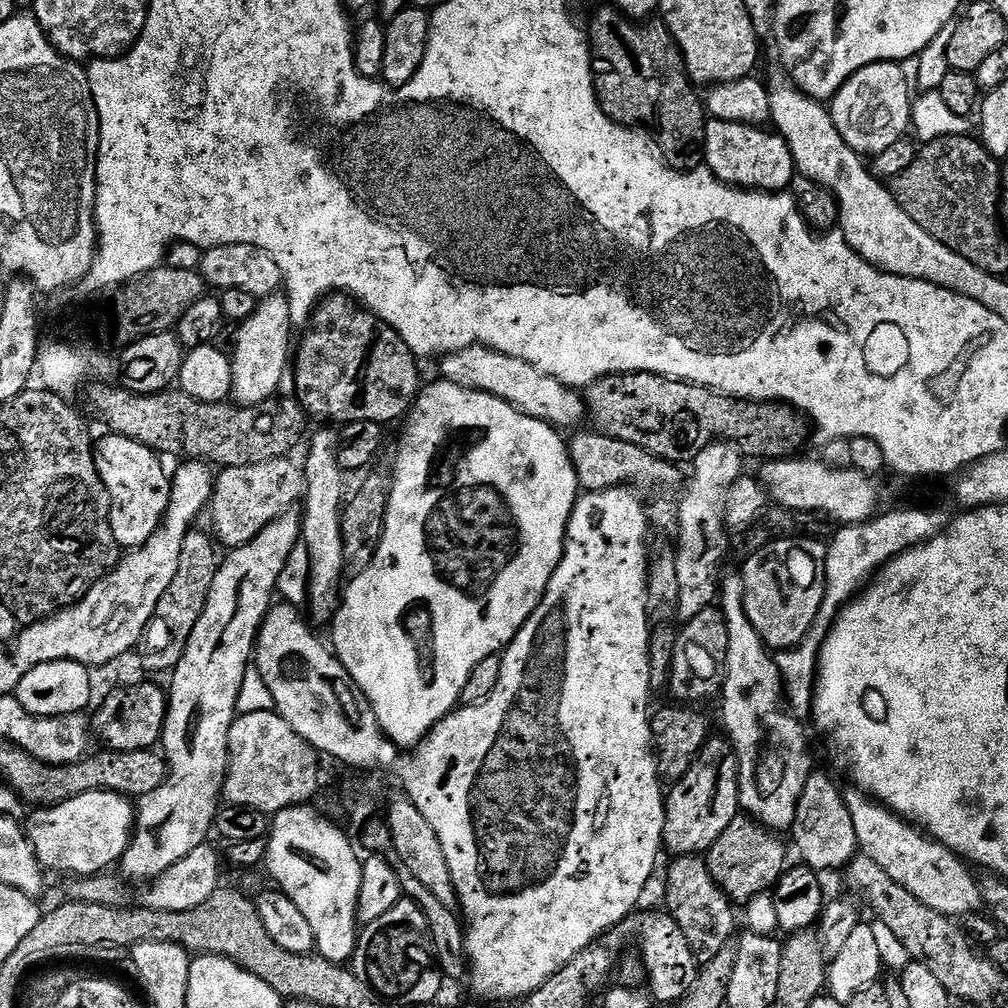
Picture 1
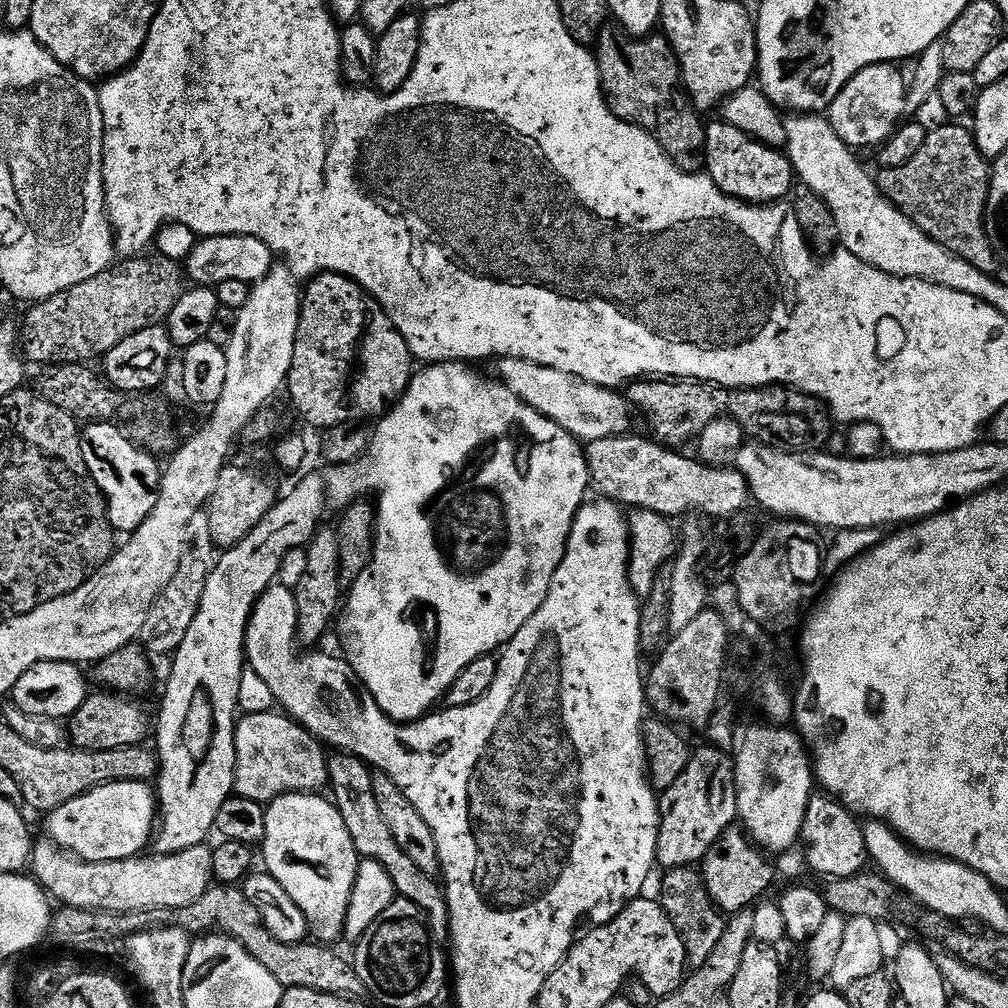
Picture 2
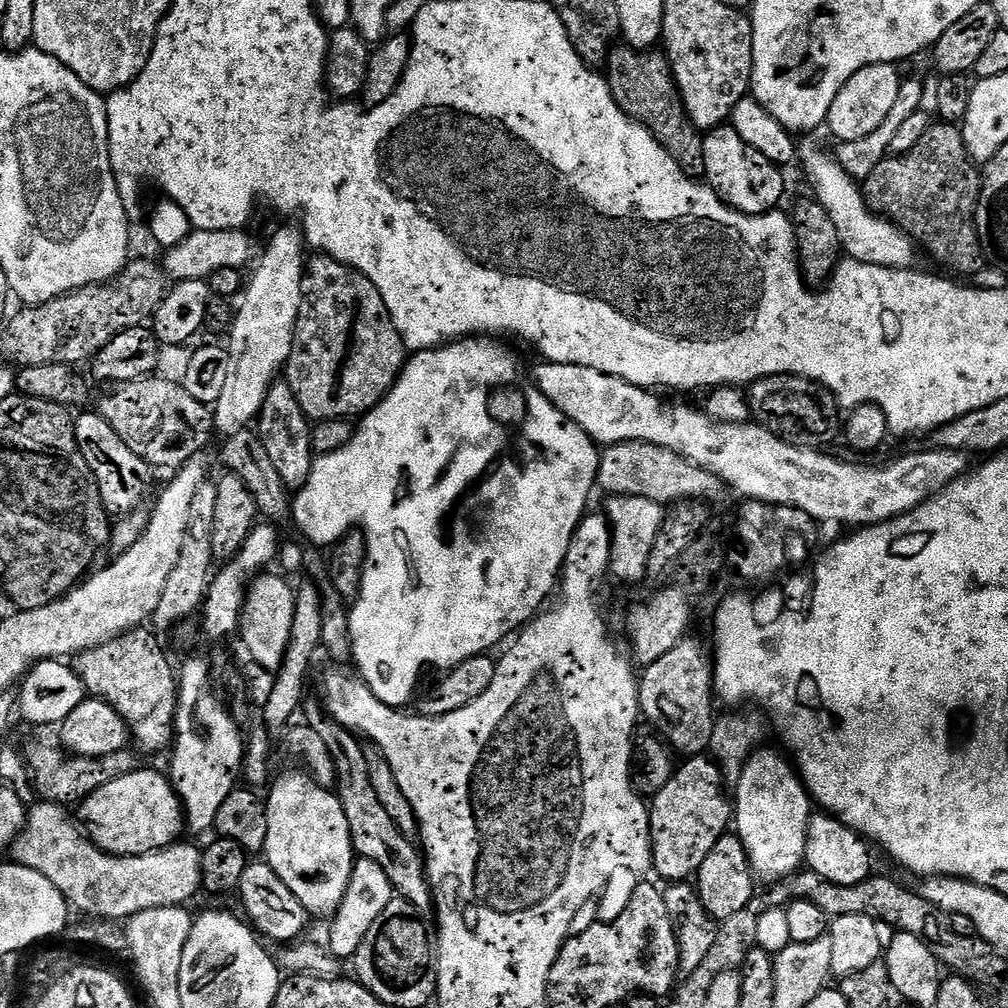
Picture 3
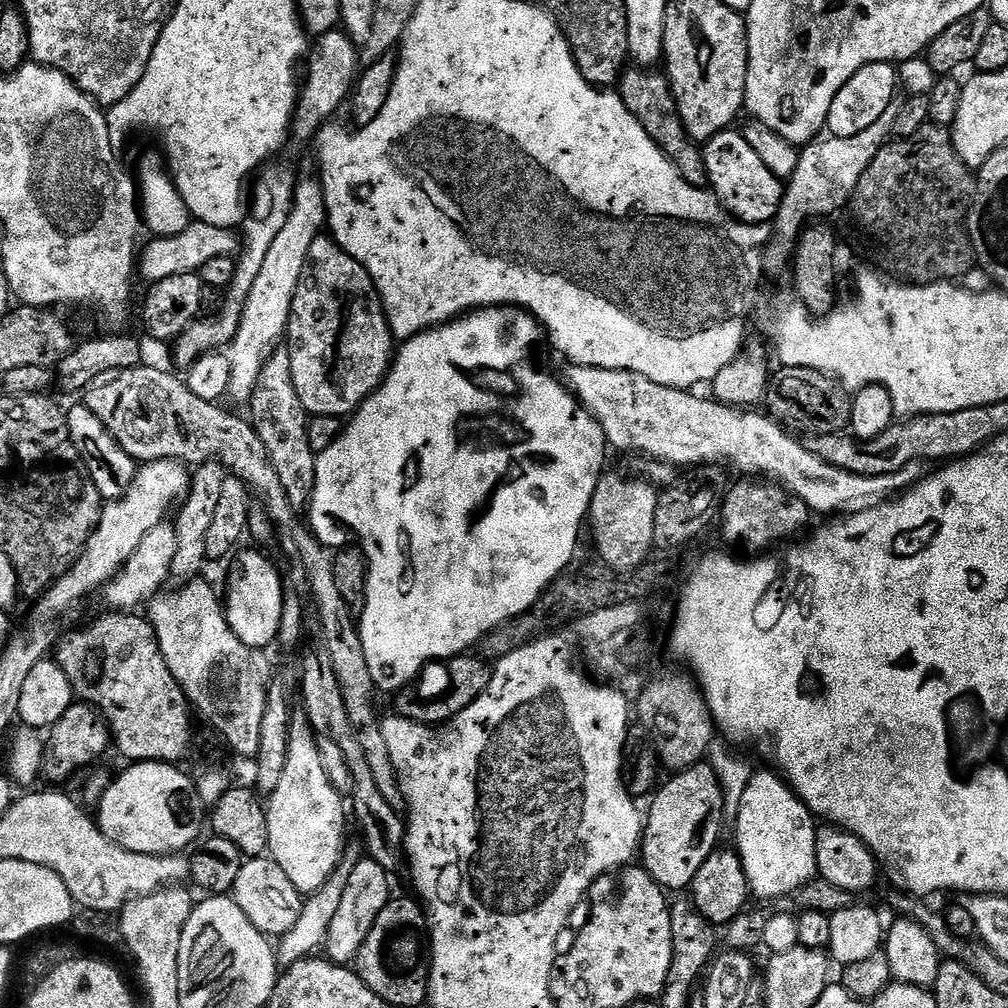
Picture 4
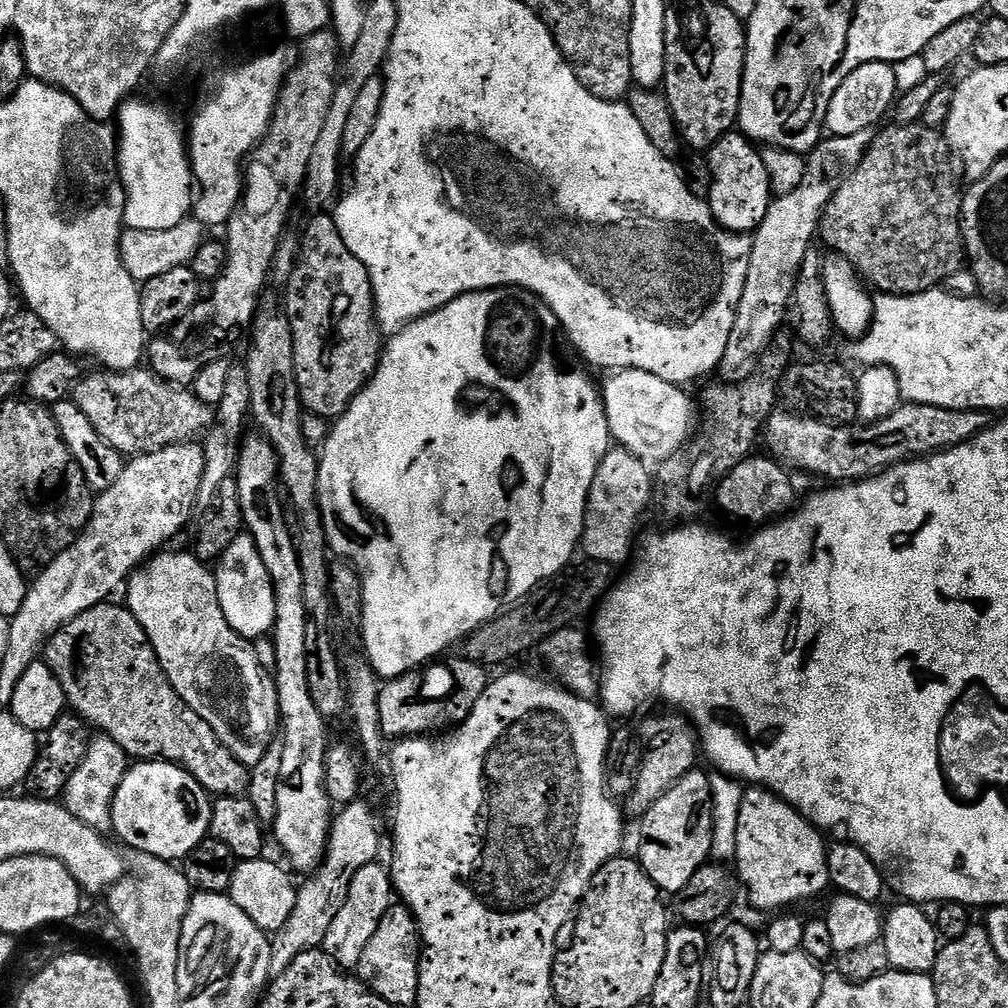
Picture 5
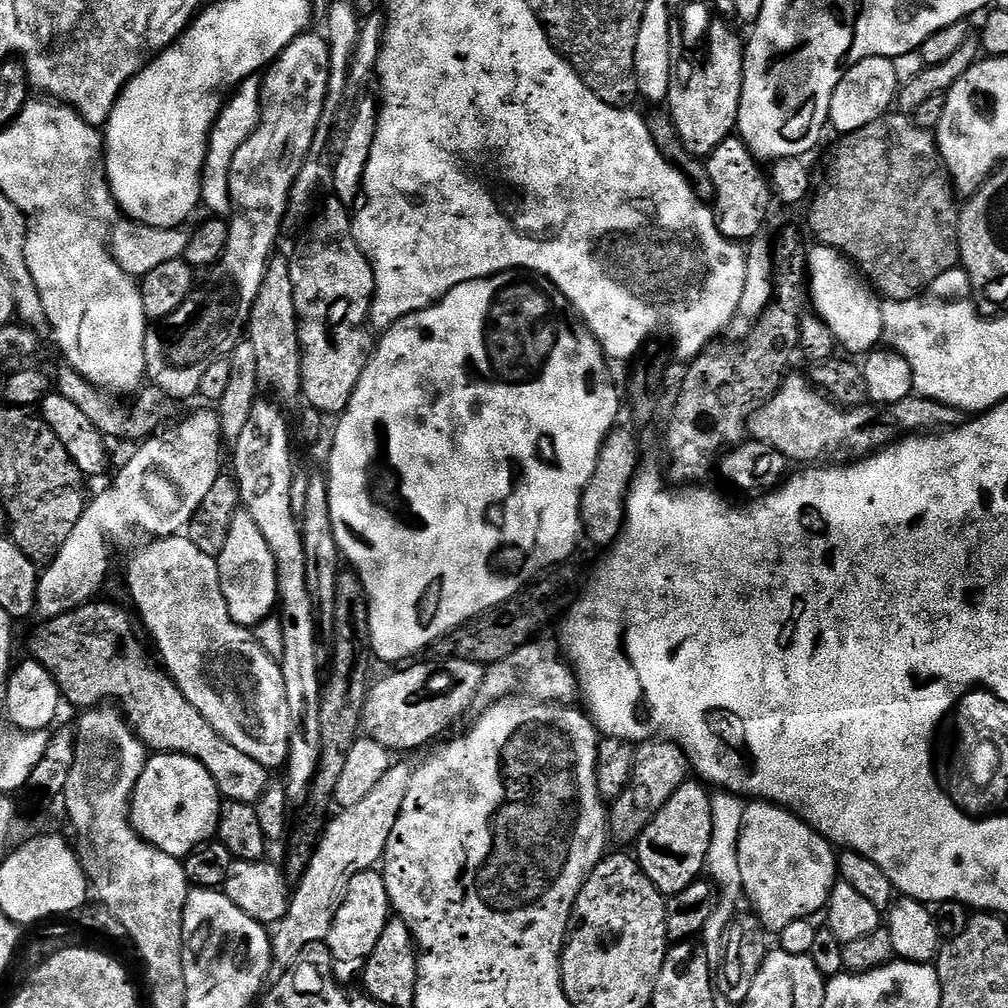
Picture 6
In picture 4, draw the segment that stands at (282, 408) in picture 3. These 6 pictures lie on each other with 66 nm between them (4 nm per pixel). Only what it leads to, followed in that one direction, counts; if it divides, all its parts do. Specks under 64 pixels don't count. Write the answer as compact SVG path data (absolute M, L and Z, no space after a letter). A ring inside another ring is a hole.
M287 347L277 348L262 366L262 374L258 374L258 386L254 386L254 394L250 401L251 408L252 429L258 434L258 438L262 438L262 446L266 446L266 454L270 454L274 471L277 472L286 495L290 497L290 506L298 510L307 509L316 477L317 453L310 450L307 437L310 417L302 406L302 398L298 398L298 390L294 390L294 374L290 374Z

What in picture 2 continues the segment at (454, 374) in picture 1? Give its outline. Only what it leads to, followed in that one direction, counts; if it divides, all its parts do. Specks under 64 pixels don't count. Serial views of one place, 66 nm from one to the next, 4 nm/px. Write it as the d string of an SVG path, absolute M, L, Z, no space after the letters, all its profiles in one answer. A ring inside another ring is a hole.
M501 359L499 379L505 389L517 400L525 400L534 410L546 418L558 422L571 435L581 442L591 442L622 436L629 431L632 424L633 409L619 391L604 388L600 384L588 382L574 374L538 366L529 360Z

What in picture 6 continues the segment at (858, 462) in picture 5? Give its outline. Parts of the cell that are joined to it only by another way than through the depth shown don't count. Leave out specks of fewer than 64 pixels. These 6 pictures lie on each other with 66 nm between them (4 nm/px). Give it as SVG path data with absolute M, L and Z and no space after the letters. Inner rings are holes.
M789 374L784 377L782 386L774 395L772 395L771 400L767 400L762 408L759 408L751 418L748 419L748 431L750 433L751 439L762 442L766 446L770 446L778 454L782 454L796 466L847 466L849 464L854 464L858 460L867 460L869 456L873 456L875 452L879 452L893 444L897 440L903 440L913 434L939 434L941 432L946 432L954 428L960 427L961 424L965 423L966 416L965 413L961 412L958 408L951 408L946 406L942 402L937 400L931 400L925 396L917 396L915 394L902 398L902 402L894 402L887 406L852 406L844 407L835 402L833 402L821 389L817 388L815 384L812 383L811 379L807 375L795 376L795 374Z

